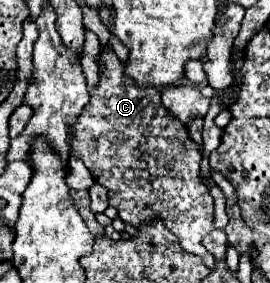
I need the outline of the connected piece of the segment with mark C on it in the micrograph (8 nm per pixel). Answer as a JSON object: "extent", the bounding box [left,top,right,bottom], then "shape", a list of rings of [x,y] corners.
{"extent":[70,45,214,267],"shape":[[[110,45],[104,47],[104,49],[100,51],[100,55],[98,55],[98,75],[100,75],[100,81],[98,81],[96,89],[90,91],[90,95],[92,95],[92,97],[90,97],[90,103],[84,107],[84,111],[78,115],[78,119],[70,125],[70,155],[72,155],[72,157],[78,157],[78,159],[88,167],[88,171],[92,173],[94,181],[108,189],[108,203],[110,203],[110,207],[116,207],[116,209],[118,209],[120,219],[122,219],[126,225],[130,225],[130,227],[134,227],[134,229],[140,229],[140,227],[150,225],[154,219],[160,219],[160,221],[164,223],[164,227],[166,227],[168,231],[172,231],[172,233],[180,239],[180,245],[182,245],[188,253],[194,253],[194,255],[202,257],[204,263],[206,263],[208,267],[212,267],[212,265],[214,265],[214,257],[206,251],[206,247],[202,245],[202,239],[212,231],[214,199],[210,197],[206,185],[202,185],[202,181],[200,181],[200,161],[202,161],[202,153],[200,153],[198,145],[190,139],[186,125],[182,125],[182,123],[162,105],[162,101],[160,101],[160,91],[158,91],[158,89],[140,89],[140,87],[136,85],[136,81],[124,73],[124,65],[122,65],[122,61],[116,57],[116,53],[112,51]]]}

